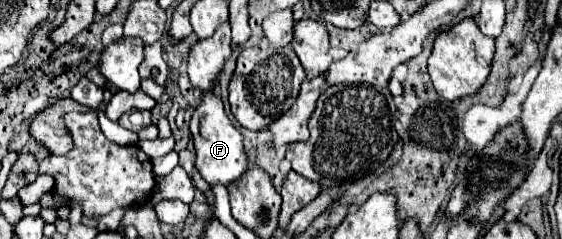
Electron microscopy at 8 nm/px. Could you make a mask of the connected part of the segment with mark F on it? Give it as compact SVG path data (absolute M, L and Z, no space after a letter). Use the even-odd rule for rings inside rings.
M203 91L201 101L193 111L191 117L191 135L197 151L195 167L203 175L207 183L221 183L229 185L237 181L247 169L247 155L243 151L243 135L231 125L229 117L225 115L225 107L221 97L215 91Z

